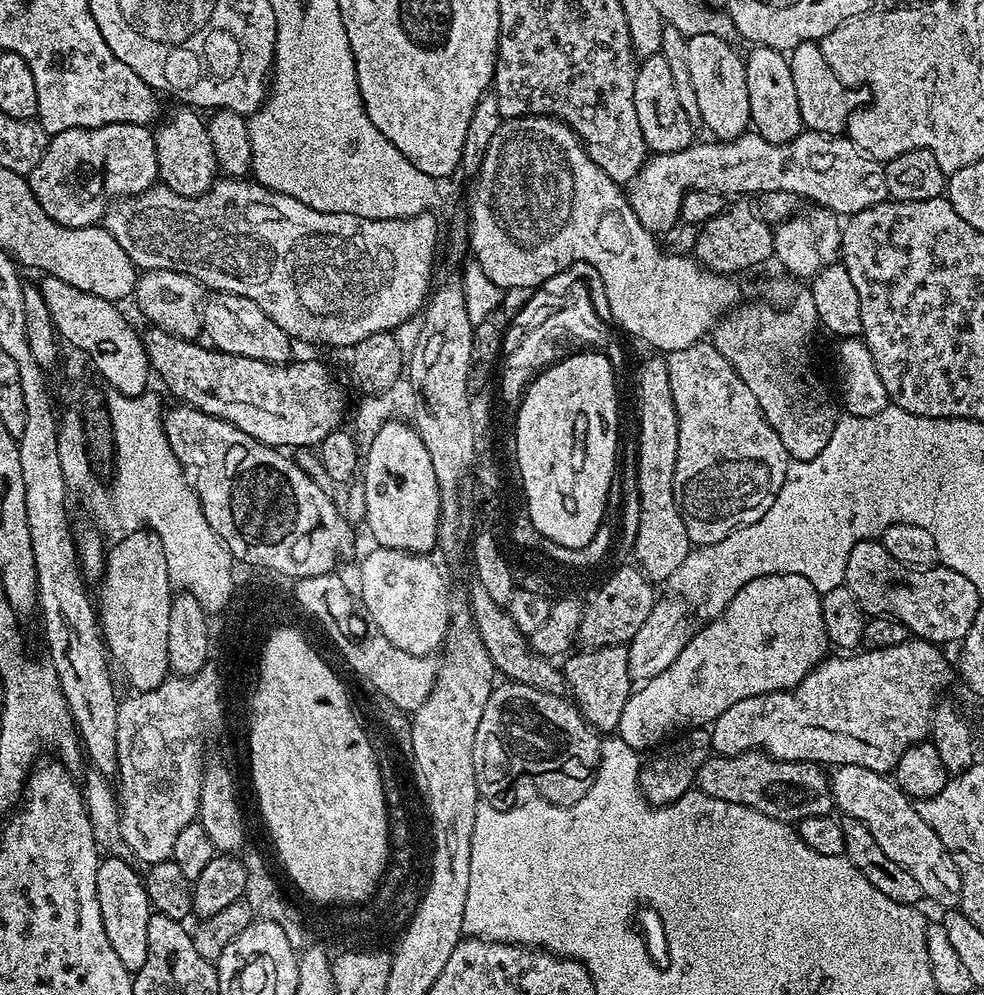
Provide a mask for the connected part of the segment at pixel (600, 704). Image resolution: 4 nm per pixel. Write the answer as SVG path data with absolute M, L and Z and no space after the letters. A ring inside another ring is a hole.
M614 644L605 648L576 650L564 662L565 664L562 664L564 683L576 709L597 733L615 733L620 727L622 709L634 691L634 681L628 669L627 647L623 644Z

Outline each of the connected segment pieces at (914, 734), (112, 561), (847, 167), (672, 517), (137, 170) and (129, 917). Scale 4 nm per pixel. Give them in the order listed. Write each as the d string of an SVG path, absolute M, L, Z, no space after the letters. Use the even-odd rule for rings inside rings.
M910 638L906 642L902 642L902 646L868 648L857 651L855 654L829 655L821 660L814 670L810 670L810 674L806 674L806 678L802 678L802 682L798 682L796 688L787 688L781 692L771 691L770 694L758 694L750 698L742 698L742 702L734 702L734 706L730 706L730 710L726 710L726 714L713 720L710 725L712 752L717 756L737 756L743 752L759 750L774 757L775 760L808 760L812 764L821 766L849 764L850 766L866 766L866 770L874 770L875 772L891 773L896 767L898 758L902 758L906 749L929 739L932 727L932 709L941 695L939 692L952 680L952 668L948 665L947 658L940 652L943 651L928 640Z
M141 530L121 535L116 545L109 547L104 562L104 597L98 600L100 631L104 634L104 646L111 663L128 679L129 689L136 692L154 690L170 675L168 639L170 638L170 606L174 585L166 566L164 539L155 530Z
M807 130L785 144L766 142L755 132L743 132L733 140L712 144L694 142L677 152L649 155L642 170L627 185L628 205L638 214L638 222L654 234L663 234L680 219L682 198L690 190L710 190L725 198L739 192L785 192L828 208L841 218L852 216L889 199L884 164L866 155L847 135L822 134Z
M653 355L653 360L638 368L640 393L634 406L640 411L640 445L636 448L636 473L634 479L640 509L636 535L635 563L652 584L660 586L671 581L673 574L686 562L694 545L686 534L686 522L674 494L674 465L678 463L678 414L674 410L674 394L670 394L670 370L663 355Z
M106 124L97 128L62 130L57 136L51 137L38 166L34 166L26 179L34 198L38 198L38 206L42 206L42 210L46 210L54 222L77 229L99 225L113 198L133 196L145 188L153 187L159 174L156 138L151 127L142 124Z
M105 855L98 866L98 906L102 910L102 926L106 926L106 938L110 938L110 946L114 946L114 954L122 961L122 966L126 970L135 973L142 970L146 963L146 950L148 949L148 939L146 938L146 926L150 922L154 911L148 902L148 895L142 883L141 873L135 872L133 865L126 861L120 861L116 857Z

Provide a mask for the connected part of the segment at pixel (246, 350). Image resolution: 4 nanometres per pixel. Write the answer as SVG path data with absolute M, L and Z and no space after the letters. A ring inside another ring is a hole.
M213 291L202 304L202 332L209 336L211 347L226 354L238 354L246 358L258 358L262 362L271 364L286 364L293 359L292 347L294 341L291 336L274 322L250 298L242 298L233 292Z

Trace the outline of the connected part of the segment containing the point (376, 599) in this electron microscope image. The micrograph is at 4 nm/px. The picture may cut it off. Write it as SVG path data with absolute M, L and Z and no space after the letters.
M373 547L373 552L365 560L359 561L362 572L362 594L359 603L369 620L374 621L378 630L394 642L398 650L415 656L432 656L443 645L447 636L448 624L452 620L453 603L448 602L448 584L440 573L440 568L427 555L403 552L394 548Z

